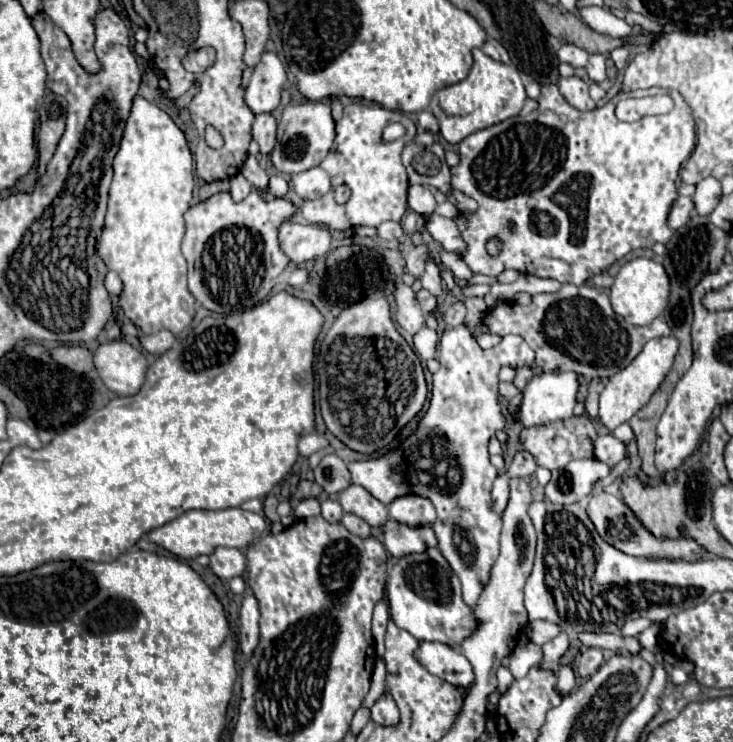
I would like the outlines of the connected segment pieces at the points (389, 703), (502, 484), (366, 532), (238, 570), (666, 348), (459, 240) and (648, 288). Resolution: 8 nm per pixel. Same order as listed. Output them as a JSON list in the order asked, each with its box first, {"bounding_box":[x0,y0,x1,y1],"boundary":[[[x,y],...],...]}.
[{"bounding_box":[370,692,400,726],"boundary":[[[384,692],[376,702],[374,706],[370,708],[372,710],[372,720],[376,724],[382,724],[382,726],[394,726],[398,724],[400,720],[400,714],[398,714],[398,706],[392,698],[390,692]]]},{"bounding_box":[492,472,510,514],"boundary":[[[500,472],[498,478],[494,480],[494,488],[492,488],[492,500],[494,500],[494,510],[498,514],[504,512],[506,502],[508,502],[508,494],[510,494],[510,472]]]},{"bounding_box":[342,514,370,538],"boundary":[[[344,514],[342,516],[342,524],[344,524],[344,528],[348,528],[348,532],[352,532],[352,534],[356,534],[360,538],[368,538],[370,536],[370,526],[362,518],[358,518],[354,514]]]},{"bounding_box":[210,548,246,580],"boundary":[[[216,548],[216,552],[210,556],[210,566],[220,580],[230,580],[234,576],[242,576],[246,560],[236,548]]]},{"bounding_box":[600,336,678,430],"boundary":[[[674,336],[648,340],[644,344],[642,352],[624,370],[614,374],[606,382],[606,386],[604,386],[602,394],[600,394],[600,422],[608,430],[614,430],[616,426],[628,422],[644,404],[648,404],[648,400],[652,398],[652,394],[662,384],[664,376],[668,374],[672,362],[674,362],[676,352],[678,352],[678,340]]]},{"bounding_box":[424,212,466,258],"boundary":[[[432,212],[430,216],[424,216],[424,220],[426,220],[426,230],[434,238],[434,242],[440,244],[446,252],[454,252],[456,256],[462,258],[462,254],[466,252],[466,244],[454,220],[438,216],[436,212]]]},{"bounding_box":[610,258,670,326],"boundary":[[[634,258],[626,262],[622,270],[616,274],[614,284],[610,288],[610,302],[614,312],[624,316],[624,320],[628,320],[628,324],[634,326],[644,326],[650,324],[654,318],[658,318],[668,304],[668,296],[670,296],[670,280],[668,274],[664,272],[664,266],[648,258]]]}]

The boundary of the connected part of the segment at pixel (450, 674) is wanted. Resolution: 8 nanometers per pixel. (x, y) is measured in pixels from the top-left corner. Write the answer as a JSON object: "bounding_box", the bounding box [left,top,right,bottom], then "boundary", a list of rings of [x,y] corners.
{"bounding_box":[416,642,474,690],"boundary":[[[420,642],[416,650],[416,658],[426,666],[428,672],[450,682],[452,686],[464,690],[472,686],[474,672],[468,658],[462,652],[440,642]]]}

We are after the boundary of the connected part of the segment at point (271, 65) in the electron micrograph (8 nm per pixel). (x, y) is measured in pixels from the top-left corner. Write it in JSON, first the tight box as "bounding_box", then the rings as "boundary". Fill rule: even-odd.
{"bounding_box":[246,52,286,114],"boundary":[[[264,52],[246,88],[246,104],[254,114],[272,112],[280,104],[286,70],[274,52]]]}

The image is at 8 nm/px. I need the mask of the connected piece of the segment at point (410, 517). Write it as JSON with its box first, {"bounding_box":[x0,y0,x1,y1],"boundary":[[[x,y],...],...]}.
{"bounding_box":[388,496,436,528],"boundary":[[[404,496],[404,498],[394,500],[388,506],[388,510],[390,510],[390,518],[410,528],[432,526],[436,522],[436,510],[428,498]]]}

